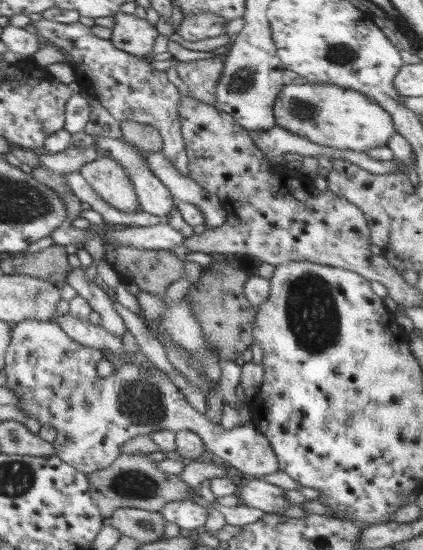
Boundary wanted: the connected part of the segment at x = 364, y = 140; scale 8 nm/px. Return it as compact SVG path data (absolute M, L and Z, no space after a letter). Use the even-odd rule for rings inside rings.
M285 82L274 104L274 117L275 125L287 129L299 137L319 145L325 145L325 147L357 151L357 153L369 151L373 147L385 147L388 145L387 141L391 139L391 135L396 131L391 115L383 107L375 105L358 91L331 84Z

